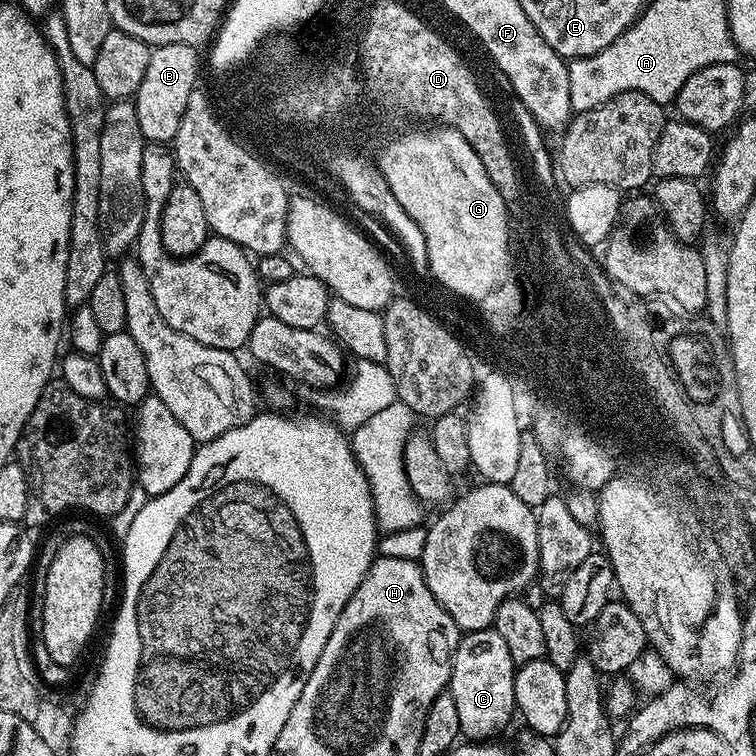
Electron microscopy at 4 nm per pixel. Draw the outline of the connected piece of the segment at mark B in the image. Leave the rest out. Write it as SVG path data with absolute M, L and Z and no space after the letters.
M155 46L150 54L150 63L146 65L146 75L142 86L138 86L134 103L138 114L138 126L149 145L168 144L175 141L178 134L178 122L190 102L190 94L198 86L200 76L200 55L190 46Z

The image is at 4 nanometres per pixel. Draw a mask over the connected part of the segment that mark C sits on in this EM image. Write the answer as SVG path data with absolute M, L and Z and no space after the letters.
M495 627L483 628L477 632L464 632L458 646L454 650L452 659L452 673L448 679L447 691L454 698L454 707L458 710L460 734L468 742L488 742L511 722L512 716L517 715L516 699L514 698L514 678L518 665L510 658L510 650L506 646L502 634L498 634Z

